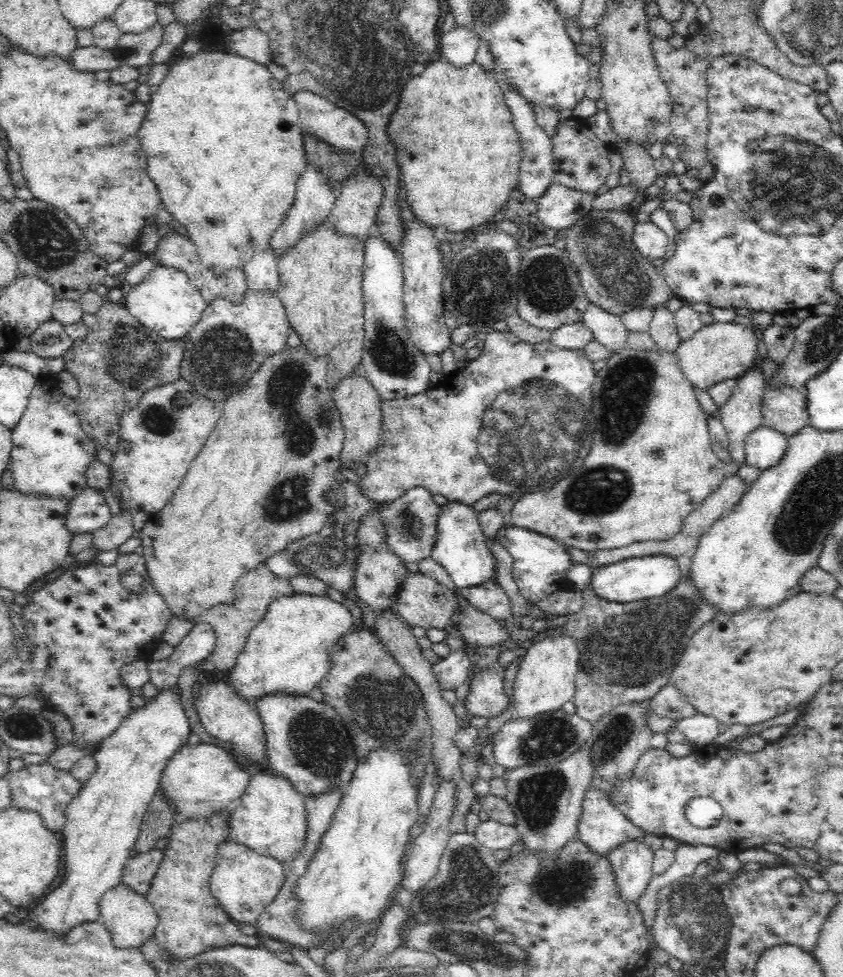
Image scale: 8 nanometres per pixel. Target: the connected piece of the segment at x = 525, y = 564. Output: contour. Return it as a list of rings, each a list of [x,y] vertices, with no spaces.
[[[508,521],[498,527],[495,536],[514,558],[512,576],[519,592],[527,600],[532,600],[534,605],[556,591],[571,588],[566,580],[566,573],[574,562],[568,556],[566,546],[563,546],[560,541],[530,529],[514,526]]]

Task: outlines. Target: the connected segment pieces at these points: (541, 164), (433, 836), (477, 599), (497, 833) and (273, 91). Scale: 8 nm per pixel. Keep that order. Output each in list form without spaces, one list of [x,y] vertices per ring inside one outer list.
[[[504,88],[503,95],[513,116],[513,124],[515,125],[515,130],[520,135],[520,144],[522,145],[519,172],[520,191],[522,191],[528,199],[538,200],[539,196],[543,194],[553,180],[555,171],[552,160],[553,144],[547,137],[547,134],[544,133],[544,130],[536,125],[533,108],[527,103],[527,100],[524,100],[523,96],[519,95],[519,92],[511,92],[511,89]]]
[[[442,780],[436,787],[434,806],[430,808],[430,816],[426,823],[422,824],[423,832],[415,840],[410,841],[406,863],[403,864],[403,880],[400,888],[410,894],[418,893],[422,888],[428,885],[428,882],[436,876],[440,859],[446,851],[451,835],[449,832],[452,812],[454,810],[455,786],[451,780]]]
[[[488,580],[484,584],[458,590],[474,609],[492,616],[493,619],[511,620],[510,602],[496,581]]]
[[[488,820],[482,822],[474,834],[476,839],[490,851],[510,851],[517,844],[519,837],[515,826],[509,826],[502,822]]]
[[[220,52],[198,54],[190,60],[178,62],[174,68],[170,67],[170,72],[165,76],[164,82],[160,84],[156,92],[152,93],[150,102],[147,104],[146,119],[138,130],[138,136],[147,156],[147,175],[157,186],[164,210],[170,218],[173,218],[173,224],[182,224],[186,228],[186,236],[195,244],[195,251],[200,262],[206,265],[215,276],[236,268],[243,270],[244,264],[254,256],[258,249],[271,248],[269,244],[272,234],[280,228],[281,224],[284,224],[284,218],[288,216],[288,210],[292,208],[296,200],[296,184],[306,169],[307,156],[296,101],[286,92],[284,84],[278,83],[263,64],[246,60],[239,55],[230,56],[230,54],[220,54]]]

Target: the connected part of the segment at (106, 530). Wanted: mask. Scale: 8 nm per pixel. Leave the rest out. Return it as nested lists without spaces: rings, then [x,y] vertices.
[[[122,511],[121,515],[111,518],[103,527],[91,533],[95,551],[117,550],[134,532],[132,525],[132,511]]]

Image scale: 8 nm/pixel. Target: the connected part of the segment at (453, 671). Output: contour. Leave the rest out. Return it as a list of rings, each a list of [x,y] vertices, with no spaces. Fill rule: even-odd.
[[[462,650],[450,651],[432,665],[441,690],[456,690],[469,679],[471,661]]]

